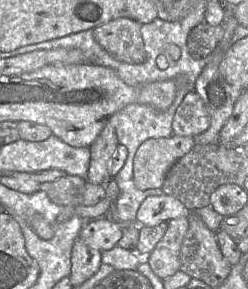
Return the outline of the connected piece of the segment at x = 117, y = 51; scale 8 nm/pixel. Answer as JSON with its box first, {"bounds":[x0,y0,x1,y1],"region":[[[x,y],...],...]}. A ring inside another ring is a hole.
{"bounds":[93,18,146,64],"region":[[[118,18],[93,29],[94,39],[115,60],[141,64],[146,60],[146,50],[141,34],[142,24]]]}

